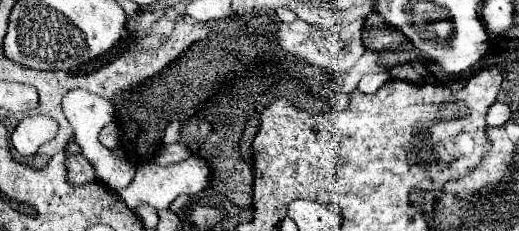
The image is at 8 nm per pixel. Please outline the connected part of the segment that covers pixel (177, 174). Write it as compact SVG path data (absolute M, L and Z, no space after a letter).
M189 157L181 163L175 163L175 165L167 165L167 167L161 167L161 165L155 165L155 163L147 163L143 167L137 169L135 177L133 177L133 183L129 187L125 187L125 191L119 191L121 199L125 201L125 205L135 211L137 207L141 205L149 205L153 207L155 211L163 211L163 209L169 209L171 203L183 195L183 193L199 193L209 186L211 181L212 171L207 161L201 159L201 157Z

